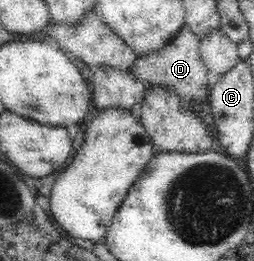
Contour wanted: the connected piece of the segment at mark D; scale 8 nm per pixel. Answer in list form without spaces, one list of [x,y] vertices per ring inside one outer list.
[[[187,23],[179,31],[176,38],[161,51],[138,56],[131,68],[132,73],[147,86],[165,86],[166,90],[177,91],[182,100],[205,100],[212,82],[207,82],[208,68],[203,64],[200,55],[200,39],[193,34]]]

